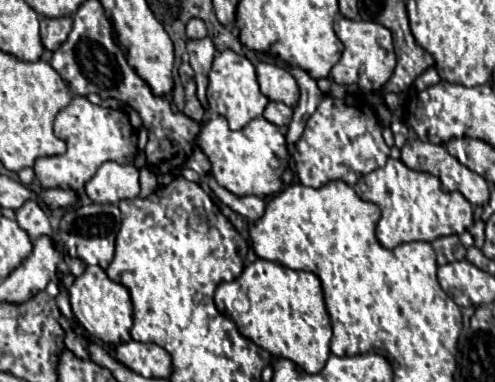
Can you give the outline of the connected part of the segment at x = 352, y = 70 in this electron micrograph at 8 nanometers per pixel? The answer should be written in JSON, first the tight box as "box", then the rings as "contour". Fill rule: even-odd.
{"box":[330,17,396,91],"contour":[[[338,17],[334,23],[334,31],[344,45],[340,61],[332,67],[330,77],[334,83],[350,85],[356,83],[366,91],[380,91],[396,67],[396,55],[392,45],[392,33],[374,21],[350,21],[346,17]]]}

